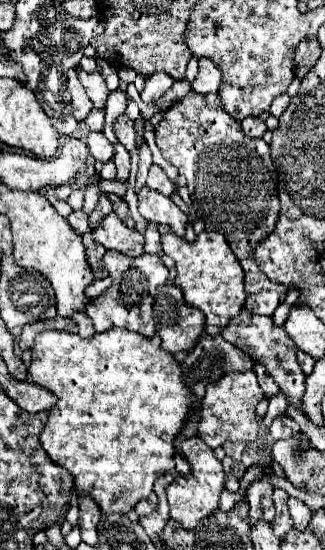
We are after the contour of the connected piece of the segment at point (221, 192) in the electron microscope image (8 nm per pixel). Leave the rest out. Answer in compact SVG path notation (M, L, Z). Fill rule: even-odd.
M193 90L165 112L155 128L155 144L163 158L187 178L195 216L205 222L207 230L227 236L227 242L245 272L247 310L271 316L275 308L285 302L287 288L271 282L257 268L253 256L255 246L271 234L279 218L279 194L269 144L265 140L247 138L241 124L223 110L219 94L197 94Z

